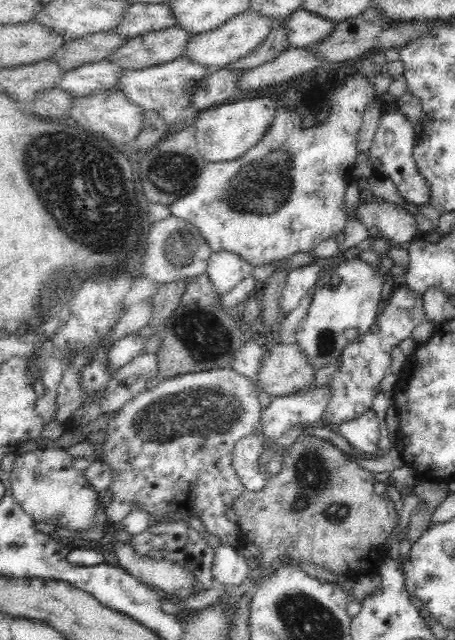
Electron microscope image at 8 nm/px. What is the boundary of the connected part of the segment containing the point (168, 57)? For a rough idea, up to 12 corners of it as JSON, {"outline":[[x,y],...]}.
{"outline":[[176,27],[128,38],[109,60],[141,70],[184,57],[196,35]]}

